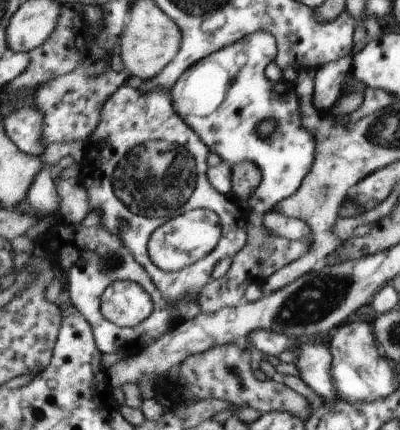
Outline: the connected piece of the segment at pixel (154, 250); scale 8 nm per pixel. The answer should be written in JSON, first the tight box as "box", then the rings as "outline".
{"box":[149,208,222,271],"outline":[[[197,208],[164,223],[149,240],[151,259],[165,271],[179,271],[197,263],[213,251],[222,236],[222,219],[207,208]]]}

